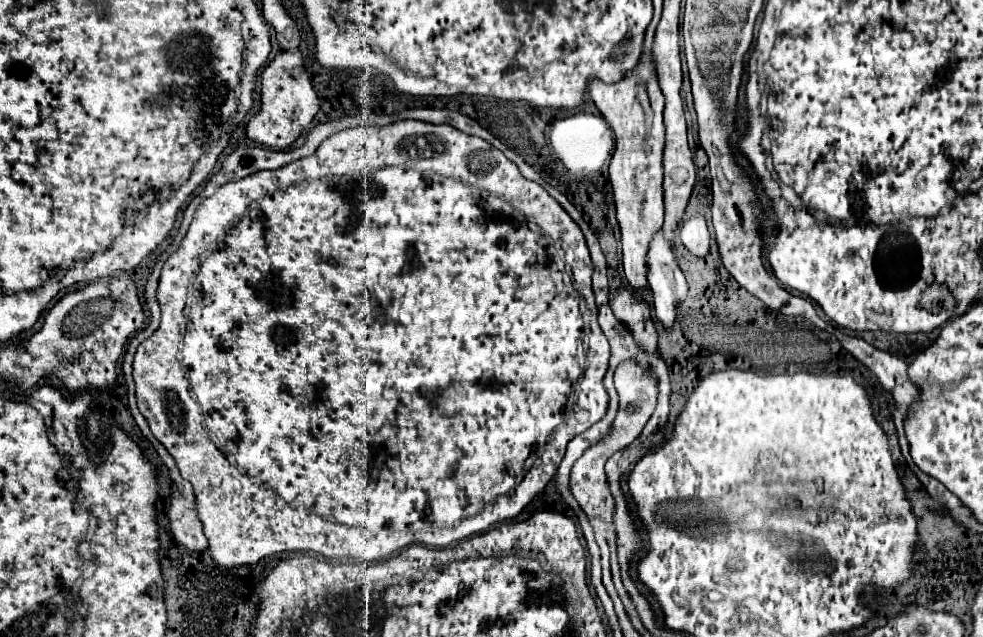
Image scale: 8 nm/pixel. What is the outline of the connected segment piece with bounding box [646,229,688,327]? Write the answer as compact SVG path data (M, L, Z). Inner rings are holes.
M662 229L654 233L654 241L650 241L650 249L646 255L648 265L648 285L654 293L654 311L656 317L670 327L676 319L676 307L686 299L686 279L682 269L678 267L678 259L670 241L664 239Z

